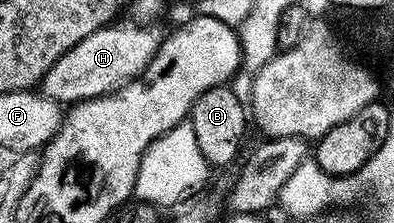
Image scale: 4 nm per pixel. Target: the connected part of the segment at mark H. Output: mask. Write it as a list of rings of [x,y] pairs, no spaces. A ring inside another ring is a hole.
[[[112,22],[98,28],[89,38],[81,38],[77,46],[70,48],[45,74],[41,85],[42,95],[60,106],[70,106],[80,100],[92,100],[105,96],[143,75],[149,62],[157,54],[165,32],[151,22]]]

